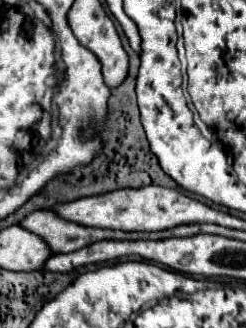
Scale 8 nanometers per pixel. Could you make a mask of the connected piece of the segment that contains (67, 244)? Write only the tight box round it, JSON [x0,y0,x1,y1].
[19,211,159,253]

